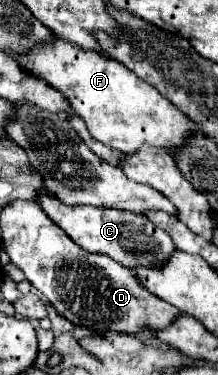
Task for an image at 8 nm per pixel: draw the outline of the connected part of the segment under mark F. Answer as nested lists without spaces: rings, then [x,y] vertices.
[[[56,39],[52,45],[40,45],[36,53],[18,57],[18,61],[26,71],[48,81],[54,89],[68,97],[72,111],[86,121],[94,139],[118,149],[124,155],[136,153],[142,145],[152,145],[156,149],[174,153],[198,131],[198,125],[176,109],[164,95],[108,55],[84,51]]]

